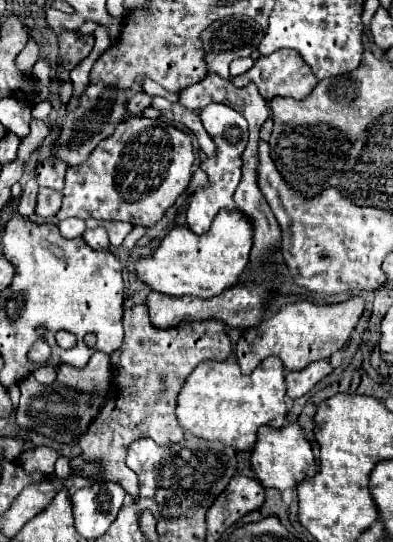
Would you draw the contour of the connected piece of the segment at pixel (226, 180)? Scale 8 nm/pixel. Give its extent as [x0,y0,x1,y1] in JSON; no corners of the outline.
[187,103,247,233]

